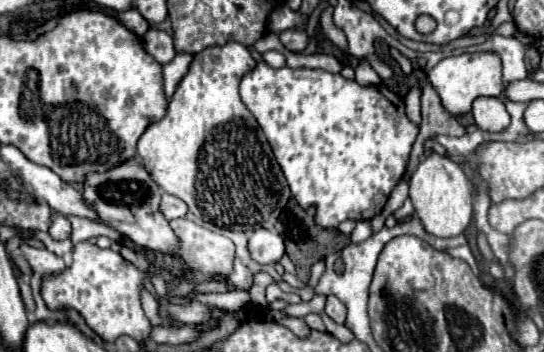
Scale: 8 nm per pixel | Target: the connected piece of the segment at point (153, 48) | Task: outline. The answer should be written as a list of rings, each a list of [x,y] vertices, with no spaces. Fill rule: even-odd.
[[[151,27],[145,35],[143,35],[143,49],[161,65],[169,63],[175,57],[175,45],[173,45],[173,37],[167,35],[165,31]]]

